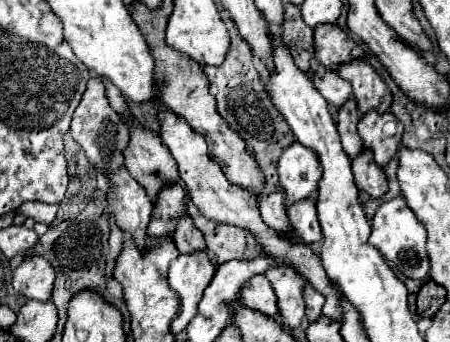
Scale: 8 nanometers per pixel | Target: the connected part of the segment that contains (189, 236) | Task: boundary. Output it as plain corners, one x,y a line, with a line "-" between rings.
185,216
177,224
177,232
175,232
173,240
175,240
175,246
177,246
179,254
193,254
193,252
203,252
205,250
205,238
203,238
201,230
197,230
193,226
189,216

